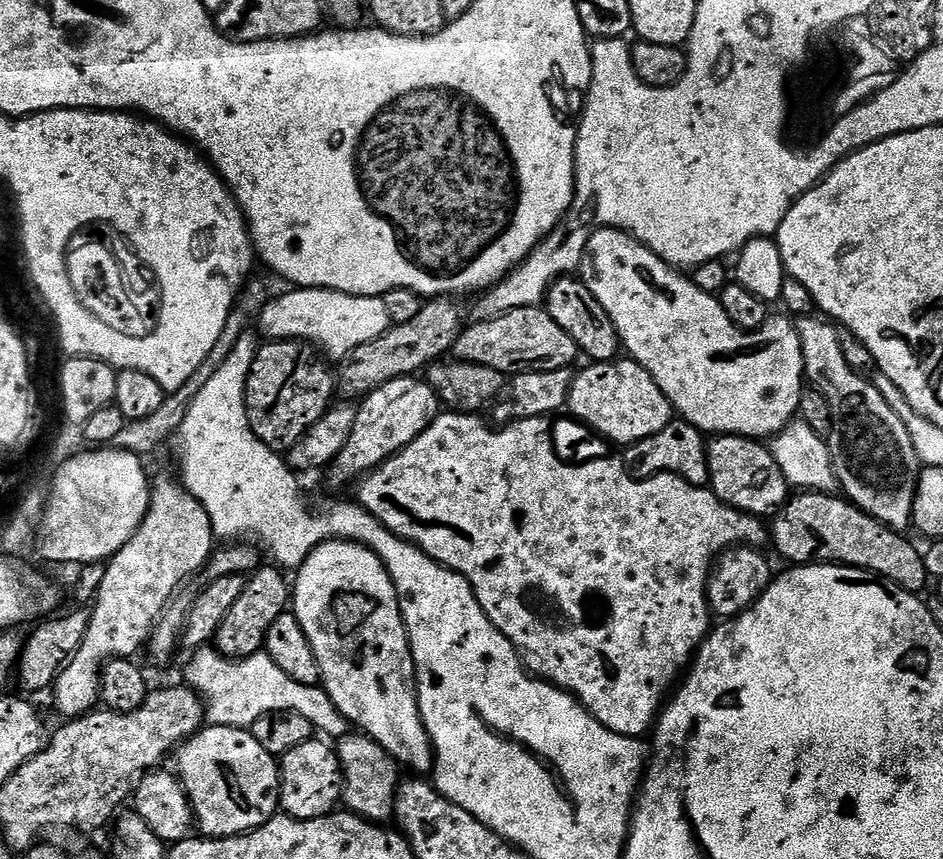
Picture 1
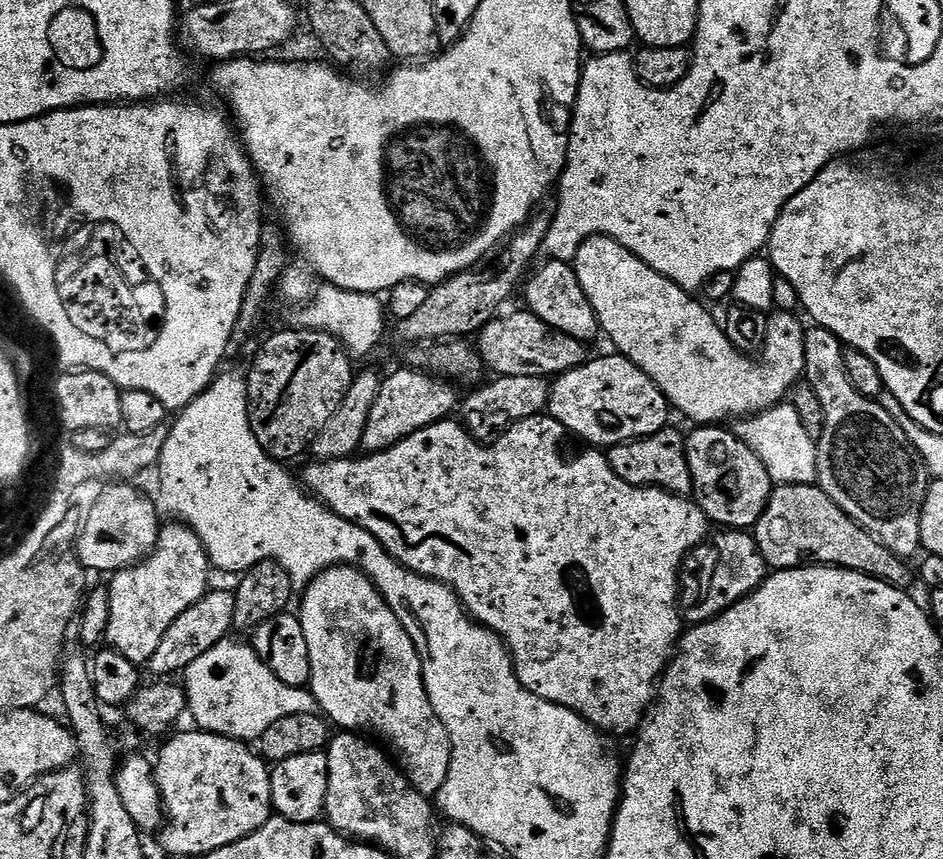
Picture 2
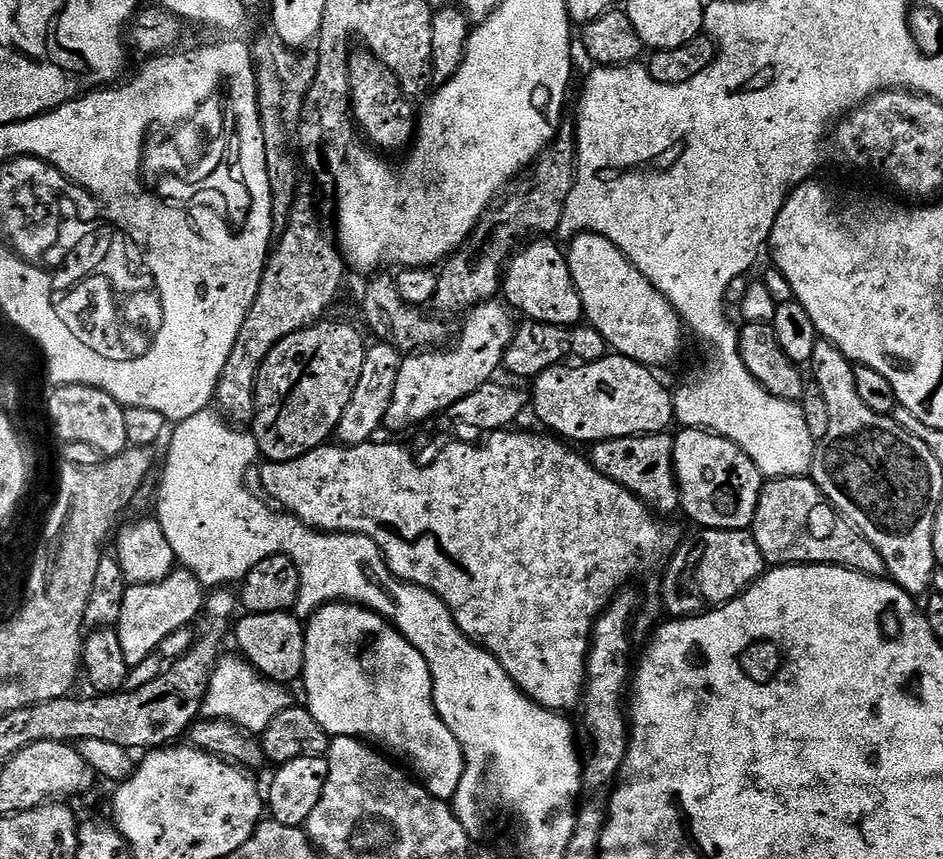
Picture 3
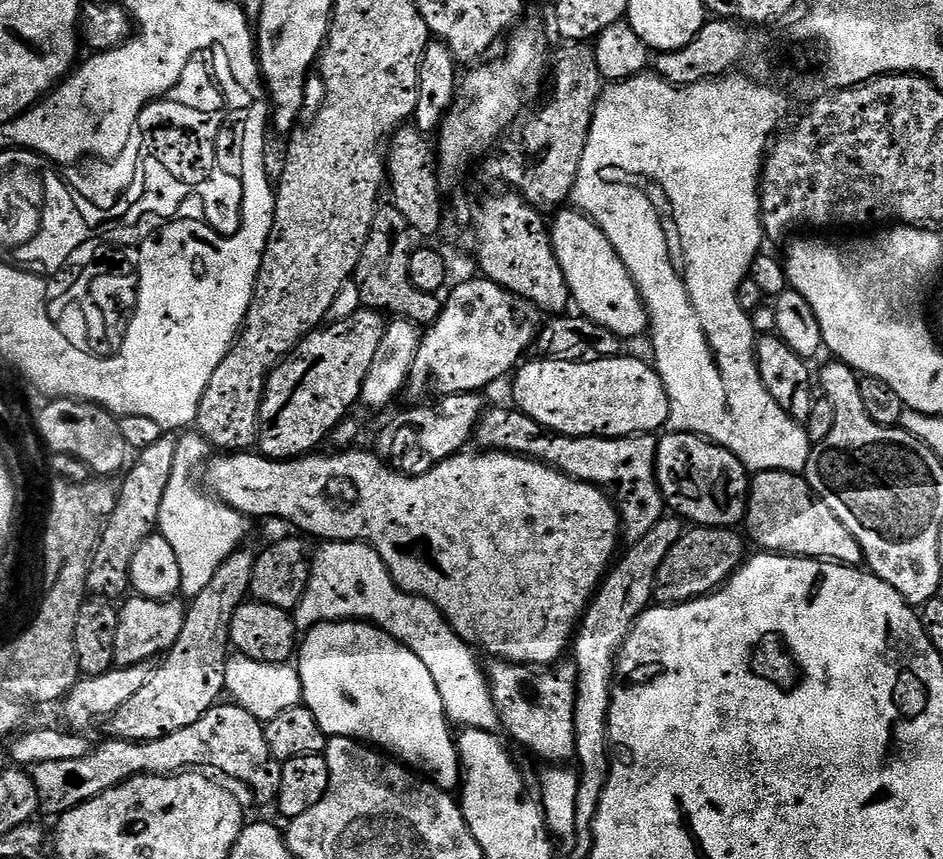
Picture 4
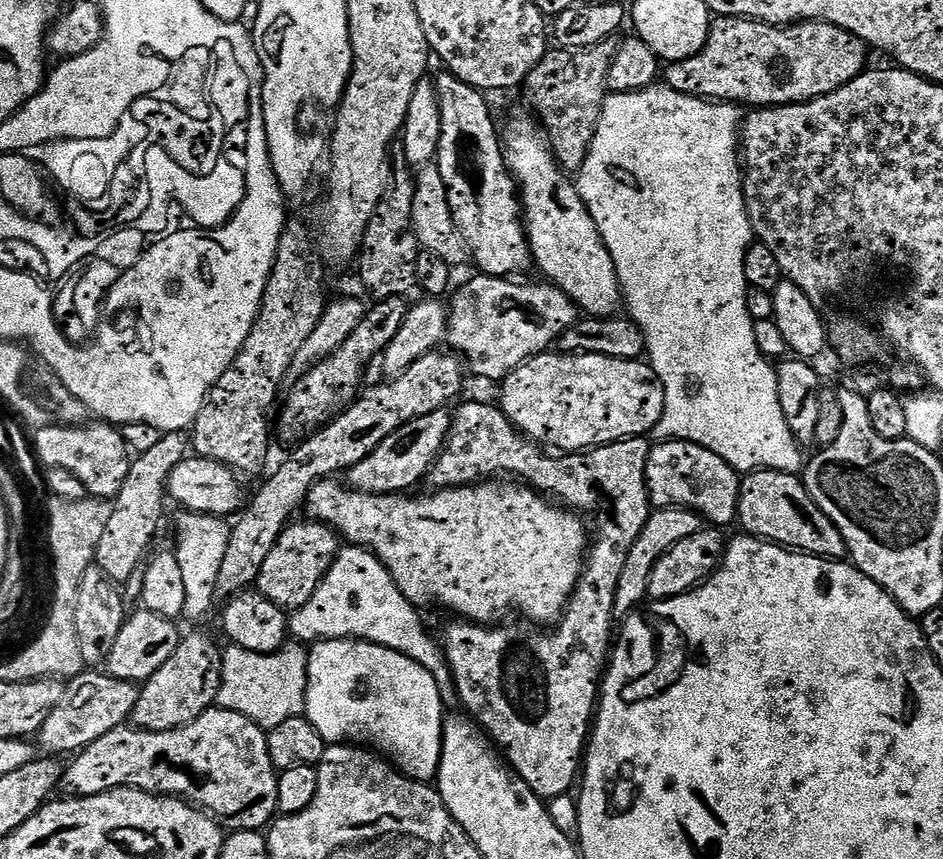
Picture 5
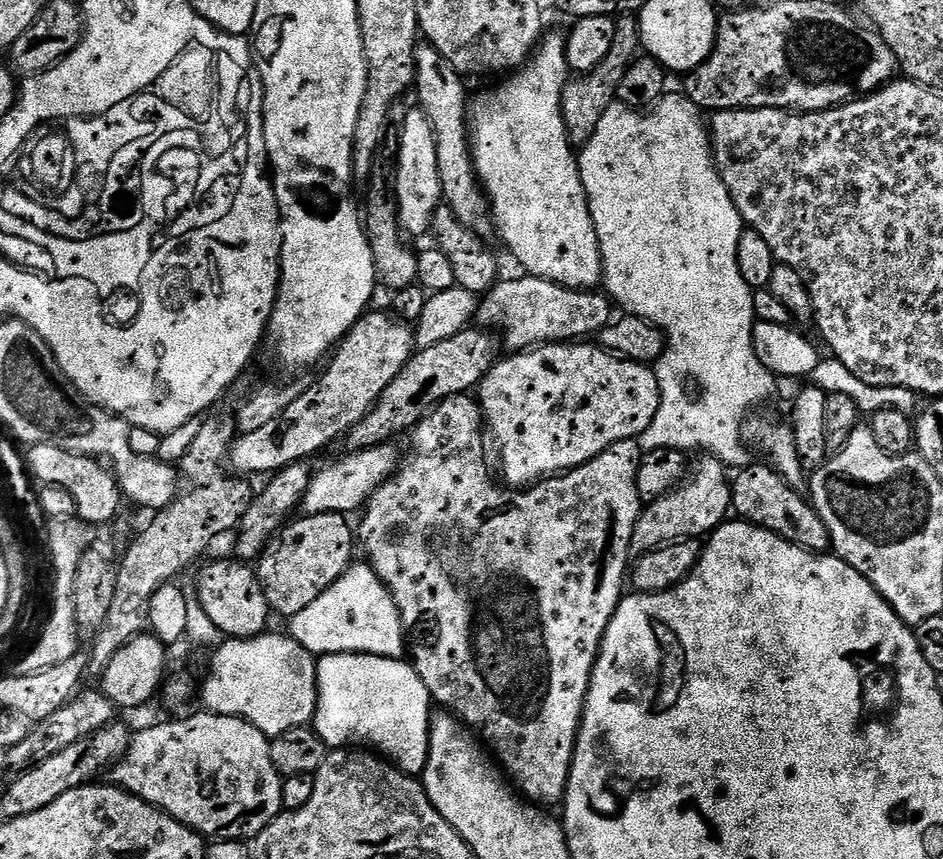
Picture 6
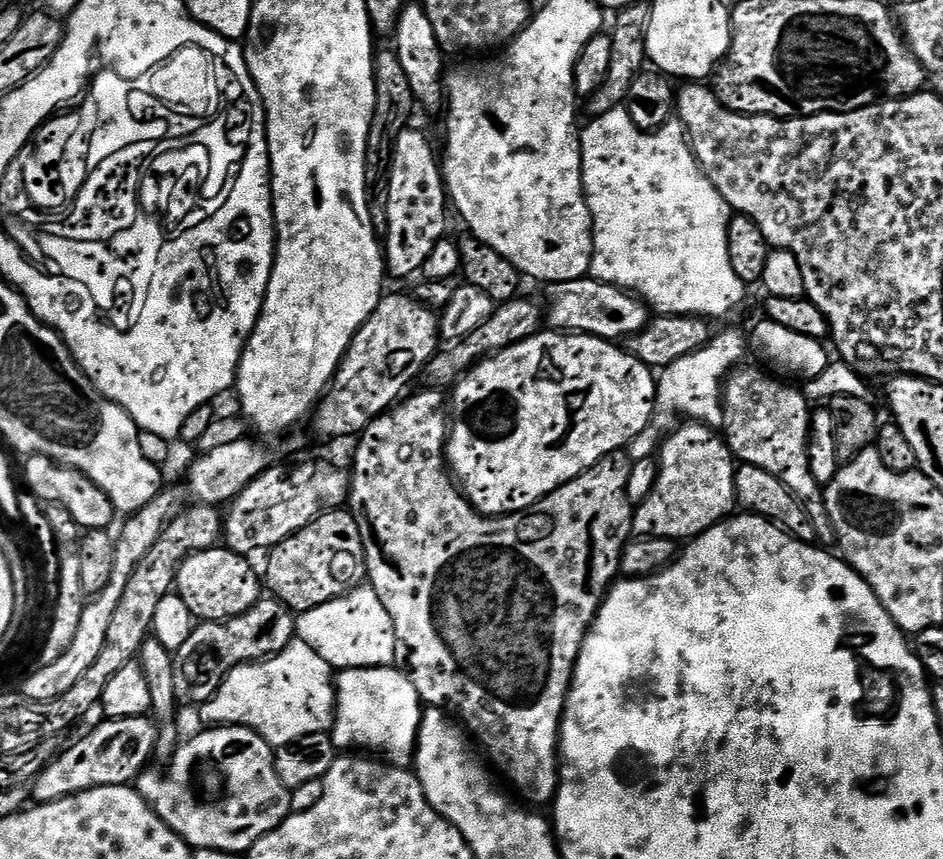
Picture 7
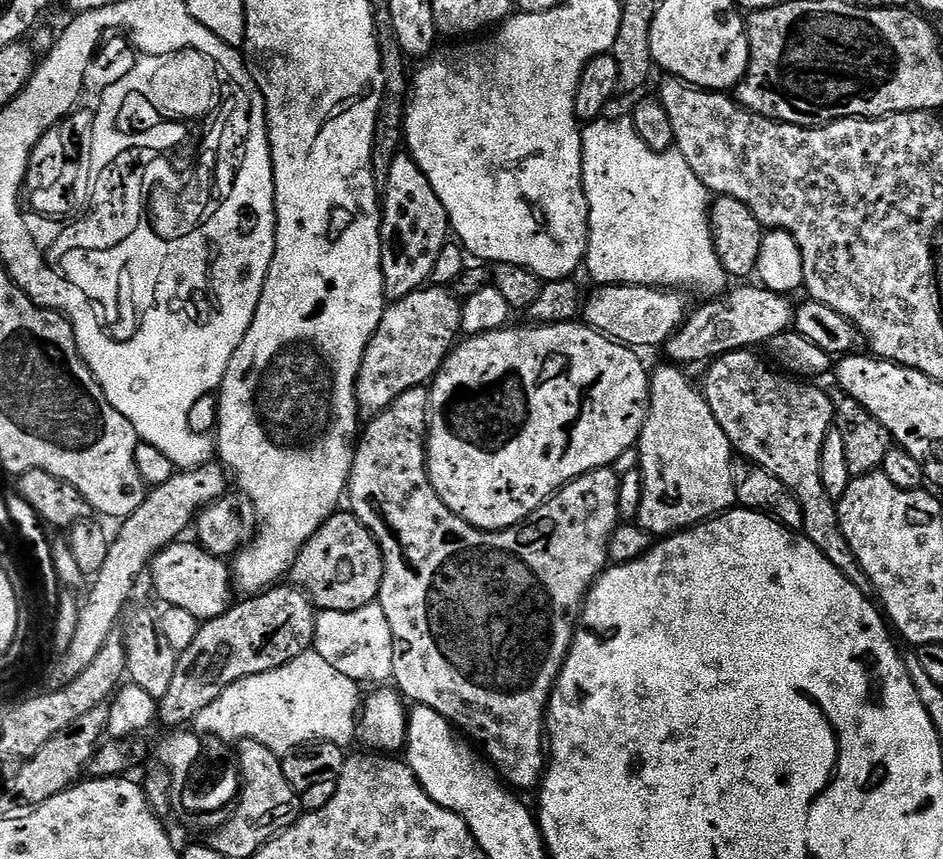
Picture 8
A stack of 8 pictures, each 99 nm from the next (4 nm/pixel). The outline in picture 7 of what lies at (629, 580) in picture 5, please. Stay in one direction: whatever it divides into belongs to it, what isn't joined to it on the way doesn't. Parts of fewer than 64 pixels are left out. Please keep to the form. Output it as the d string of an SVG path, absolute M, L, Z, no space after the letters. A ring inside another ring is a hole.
M681 423L679 427L669 431L663 437L658 449L656 485L642 503L635 505L632 514L633 533L640 538L653 536L654 538L687 542L700 536L706 530L710 530L720 521L728 519L737 507L736 470L737 465L734 463L733 454L728 449L727 443L713 429L706 424Z

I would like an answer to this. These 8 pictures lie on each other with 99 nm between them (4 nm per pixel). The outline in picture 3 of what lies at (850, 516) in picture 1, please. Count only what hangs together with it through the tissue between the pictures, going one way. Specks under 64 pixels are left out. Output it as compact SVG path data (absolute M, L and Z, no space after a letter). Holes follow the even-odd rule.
M804 476L772 478L765 483L758 498L758 510L752 519L750 531L758 542L758 550L762 550L765 561L772 566L836 564L840 568L852 568L863 576L880 578L885 575L882 554L878 554L876 547L829 504L828 499L820 493L819 486Z

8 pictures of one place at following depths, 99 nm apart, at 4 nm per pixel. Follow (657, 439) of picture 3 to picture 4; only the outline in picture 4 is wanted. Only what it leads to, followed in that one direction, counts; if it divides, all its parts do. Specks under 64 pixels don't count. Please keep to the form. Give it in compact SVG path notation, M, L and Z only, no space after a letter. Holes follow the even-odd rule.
M509 406L509 408L494 408L494 409L492 409L492 407L491 407L488 411L485 411L484 414L480 418L479 424L476 427L474 440L475 440L475 443L478 442L478 443L481 444L479 446L481 449L491 450L491 451L494 451L494 452L513 452L513 454L515 456L527 456L528 459L530 459L530 460L539 460L539 461L541 461L545 464L549 464L550 467L557 468L560 472L564 472L567 476L573 476L573 478L576 479L576 480L584 480L584 481L587 482L587 484L594 484L594 485L596 485L597 488L603 488L604 491L608 493L609 497L611 497L611 499L614 501L614 503L616 505L616 511L620 513L620 522L621 522L621 525L622 525L622 536L623 536L623 539L625 541L628 540L628 542L635 542L637 540L640 540L646 534L650 534L650 530L654 530L654 526L656 525L656 523L658 521L665 519L666 505L664 503L664 496L660 492L659 482L656 481L656 446L657 446L658 440L657 440L657 437L655 435L641 434L639 436L614 436L614 437L611 437L611 436L561 436L560 433L558 433L558 432L552 432L552 431L549 430L549 428L543 428L542 425L540 425L538 422L534 422L534 418L530 418L529 416L525 416L523 412L517 410L515 407Z

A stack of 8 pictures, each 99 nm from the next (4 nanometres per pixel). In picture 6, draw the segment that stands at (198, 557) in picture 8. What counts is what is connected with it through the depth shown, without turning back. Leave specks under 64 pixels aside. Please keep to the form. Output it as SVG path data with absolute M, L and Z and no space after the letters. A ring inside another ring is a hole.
M216 560L206 565L195 595L202 610L206 610L206 618L210 618L210 622L214 622L214 626L218 626L225 637L248 640L252 636L261 635L269 627L270 609L257 569L247 563L232 560Z

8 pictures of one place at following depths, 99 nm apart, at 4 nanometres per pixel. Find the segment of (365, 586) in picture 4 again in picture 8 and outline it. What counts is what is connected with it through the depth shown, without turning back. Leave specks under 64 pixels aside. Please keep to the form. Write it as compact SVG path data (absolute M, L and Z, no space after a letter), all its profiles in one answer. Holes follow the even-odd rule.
M379 602L349 612L321 611L315 617L315 625L314 651L322 654L322 658L326 658L326 662L334 666L334 670L339 670L346 674L346 678L364 686L380 686L392 680L393 638L390 634L390 622L386 622L386 614L382 614Z

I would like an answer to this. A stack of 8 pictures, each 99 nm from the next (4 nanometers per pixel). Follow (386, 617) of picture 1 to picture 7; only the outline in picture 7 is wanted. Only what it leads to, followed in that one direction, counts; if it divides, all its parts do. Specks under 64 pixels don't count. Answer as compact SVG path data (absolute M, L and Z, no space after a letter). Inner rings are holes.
M396 666L387 668L345 668L335 677L336 719L332 722L330 735L337 749L352 750L355 744L373 748L376 752L388 752L387 759L398 768L411 769L414 764L416 736L420 733L422 701L408 673Z

